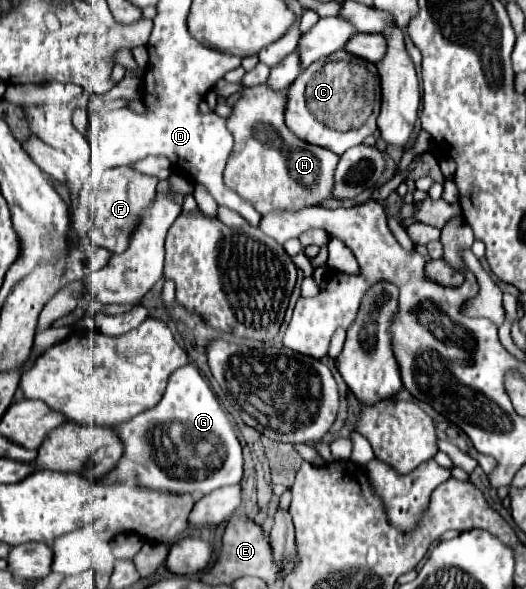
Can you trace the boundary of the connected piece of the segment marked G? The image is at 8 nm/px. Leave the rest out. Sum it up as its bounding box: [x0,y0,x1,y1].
[105,365,243,495]

